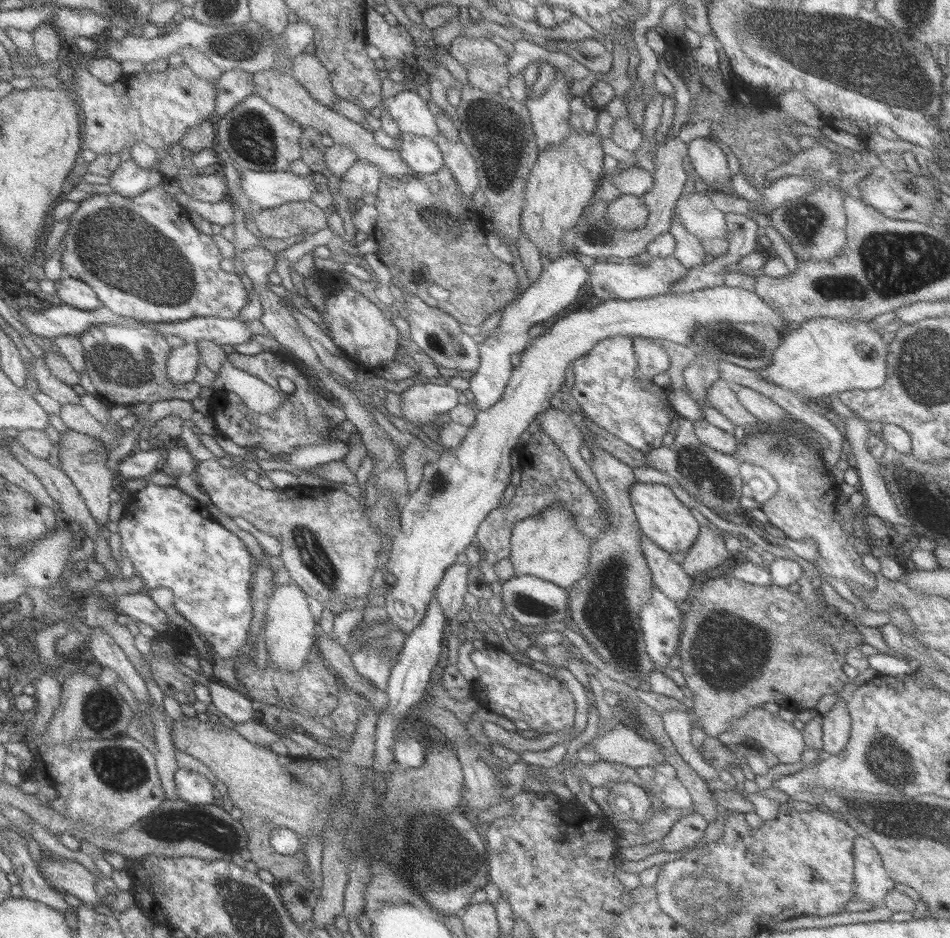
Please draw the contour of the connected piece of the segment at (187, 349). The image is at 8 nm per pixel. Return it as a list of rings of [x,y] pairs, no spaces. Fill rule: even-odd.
[[[195,343],[183,344],[169,352],[165,372],[171,384],[183,384],[192,380],[199,364],[199,352]]]

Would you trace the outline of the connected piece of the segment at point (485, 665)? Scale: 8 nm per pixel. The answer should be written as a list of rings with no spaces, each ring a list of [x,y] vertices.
[[[488,645],[486,648],[473,649],[470,660],[477,669],[477,677],[470,685],[469,698],[475,699],[480,707],[495,712],[507,720],[523,720],[536,733],[554,733],[565,727],[571,727],[574,721],[574,700],[556,677],[548,677],[528,666],[523,661],[515,660],[499,646]]]

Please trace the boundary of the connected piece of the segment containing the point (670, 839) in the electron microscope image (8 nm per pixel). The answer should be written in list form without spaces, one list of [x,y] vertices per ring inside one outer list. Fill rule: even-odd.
[[[695,813],[687,814],[671,826],[667,835],[662,839],[661,852],[679,852],[684,848],[695,846],[703,837],[708,824]]]

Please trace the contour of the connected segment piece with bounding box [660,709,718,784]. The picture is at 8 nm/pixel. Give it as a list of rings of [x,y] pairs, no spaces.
[[[665,709],[660,714],[662,727],[681,760],[705,782],[718,778],[718,772],[702,760],[701,755],[689,743],[689,733],[692,724],[686,711]]]

